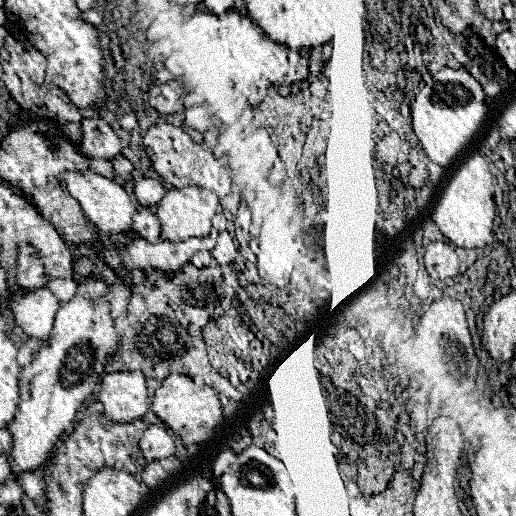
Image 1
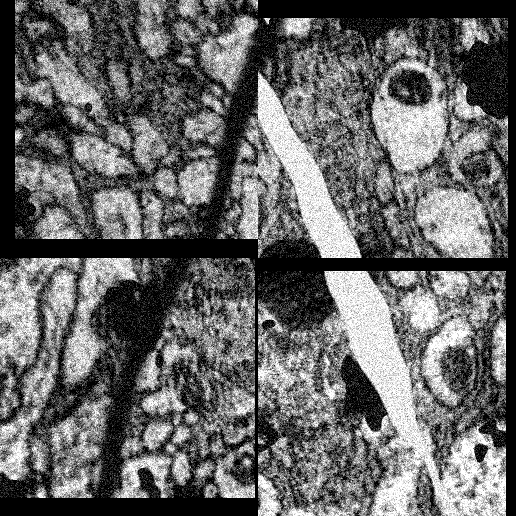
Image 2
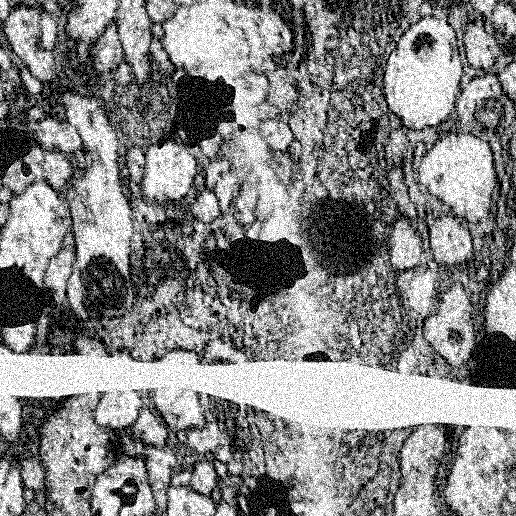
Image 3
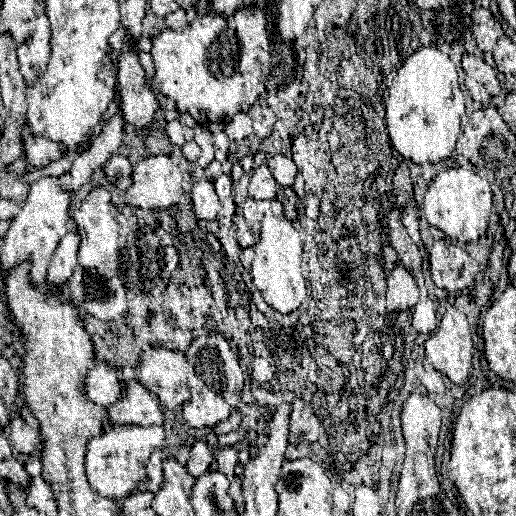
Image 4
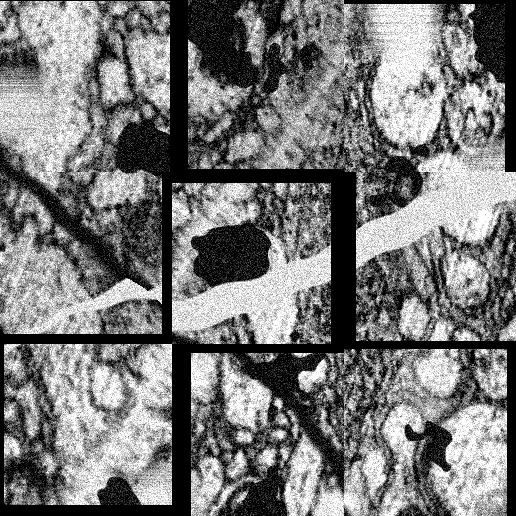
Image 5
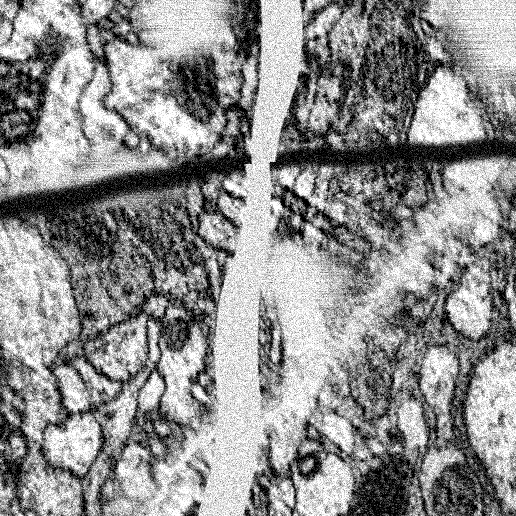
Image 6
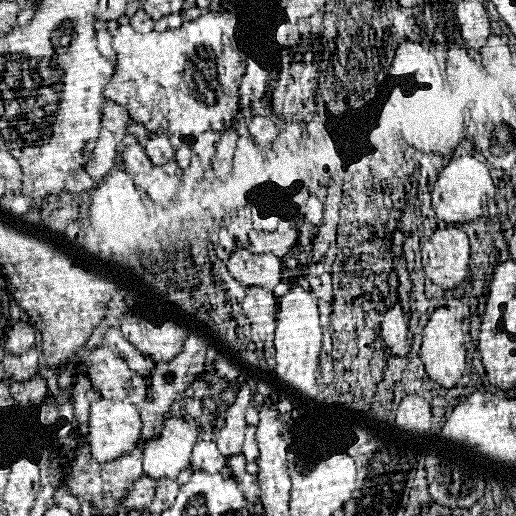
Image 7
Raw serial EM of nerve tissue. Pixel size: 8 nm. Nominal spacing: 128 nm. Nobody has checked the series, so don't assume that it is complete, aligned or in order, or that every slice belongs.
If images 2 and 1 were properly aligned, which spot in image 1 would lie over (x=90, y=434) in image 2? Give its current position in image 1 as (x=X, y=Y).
(x=77, y=458)

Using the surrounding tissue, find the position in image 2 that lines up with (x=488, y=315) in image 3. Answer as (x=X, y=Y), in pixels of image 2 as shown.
(x=490, y=340)

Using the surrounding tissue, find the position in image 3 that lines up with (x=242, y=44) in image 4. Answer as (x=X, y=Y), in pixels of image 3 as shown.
(x=239, y=10)

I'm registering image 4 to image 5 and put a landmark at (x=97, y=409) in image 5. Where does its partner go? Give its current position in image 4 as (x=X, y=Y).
(x=83, y=412)

